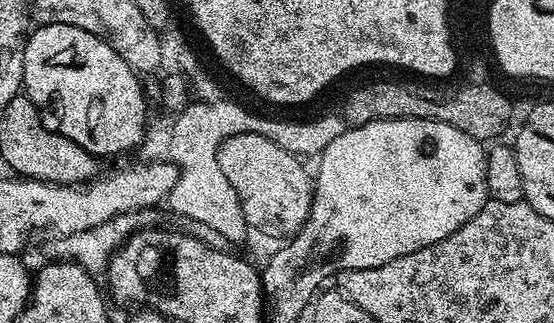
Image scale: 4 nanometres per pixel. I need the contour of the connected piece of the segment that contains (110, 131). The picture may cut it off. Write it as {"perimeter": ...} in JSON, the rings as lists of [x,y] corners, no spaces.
{"perimeter":[[[48,24],[47,26],[39,25],[26,39],[24,48],[24,76],[22,84],[24,87],[25,97],[32,100],[32,104],[38,109],[40,120],[44,128],[72,140],[72,144],[80,144],[89,154],[93,154],[99,160],[110,158],[113,154],[126,154],[129,150],[134,150],[142,142],[142,137],[146,134],[146,94],[142,91],[142,82],[139,75],[120,56],[111,48],[103,38],[97,38],[92,32],[84,32],[84,28],[72,28],[72,24]]]}

